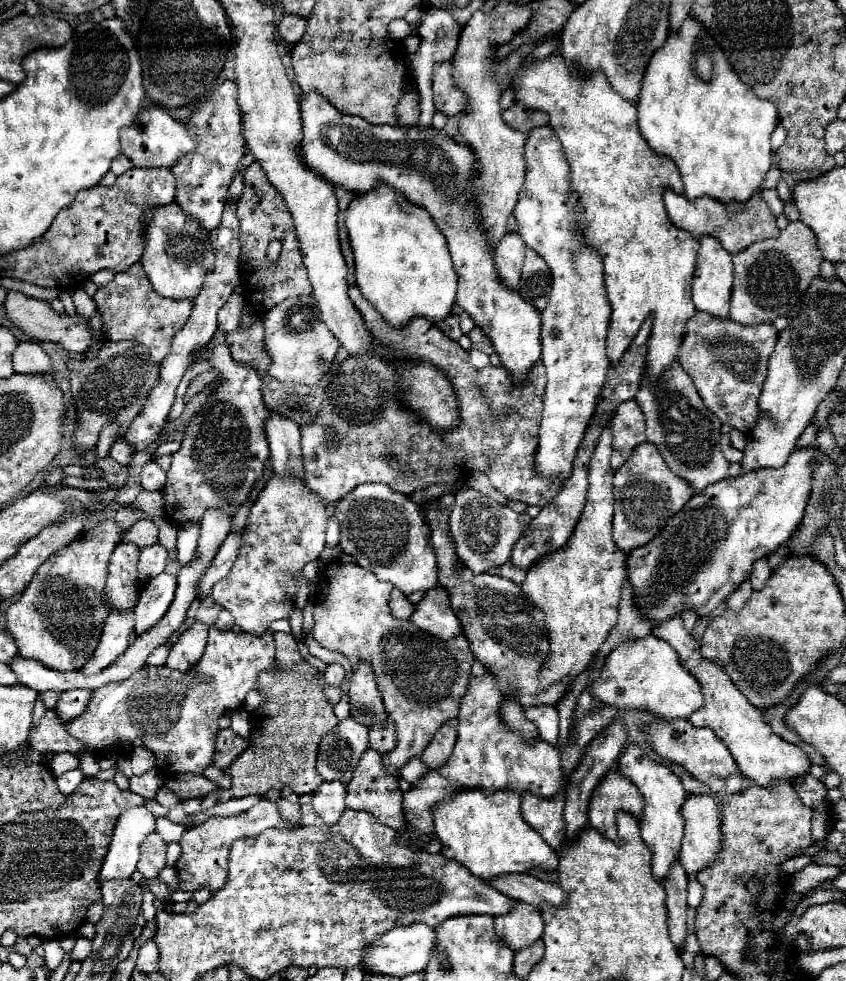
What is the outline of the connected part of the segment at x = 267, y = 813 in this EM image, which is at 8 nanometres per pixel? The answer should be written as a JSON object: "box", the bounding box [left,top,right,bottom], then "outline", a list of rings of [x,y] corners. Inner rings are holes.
{"box":[174,800,290,892],"outline":[[[260,800],[254,808],[250,808],[248,812],[242,812],[238,816],[230,816],[230,818],[212,816],[206,822],[202,822],[200,826],[186,828],[186,832],[180,840],[182,854],[174,866],[178,890],[192,890],[194,892],[200,886],[208,886],[212,892],[216,892],[218,888],[222,888],[222,884],[226,882],[226,876],[228,876],[228,854],[230,854],[230,846],[234,844],[234,840],[262,834],[268,828],[290,828],[280,818],[276,804],[268,802],[268,800]]]}

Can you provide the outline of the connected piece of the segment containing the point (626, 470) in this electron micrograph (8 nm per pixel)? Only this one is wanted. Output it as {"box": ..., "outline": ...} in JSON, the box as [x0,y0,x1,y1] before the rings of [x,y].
{"box":[614,444,694,552],"outline":[[[638,444],[630,458],[616,470],[614,474],[614,542],[622,552],[630,552],[634,548],[640,548],[648,544],[656,534],[666,526],[668,518],[678,514],[684,506],[686,500],[694,496],[694,488],[690,486],[688,480],[682,480],[682,476],[674,474],[660,450],[650,444]]]}

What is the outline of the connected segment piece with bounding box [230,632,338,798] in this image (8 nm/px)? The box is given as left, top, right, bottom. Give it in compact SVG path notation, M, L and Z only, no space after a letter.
M276 632L274 642L280 670L260 674L258 690L266 696L266 702L250 716L250 746L230 766L232 794L236 798L248 794L260 796L270 788L290 788L296 794L314 792L322 782L322 776L314 770L318 740L338 724L334 708L314 682L317 670L298 654L294 636Z

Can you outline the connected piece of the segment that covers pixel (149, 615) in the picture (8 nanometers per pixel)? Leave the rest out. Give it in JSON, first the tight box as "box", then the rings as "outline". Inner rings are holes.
{"box":[136,572,176,634],"outline":[[[162,572],[162,576],[152,578],[150,582],[144,584],[142,592],[140,592],[140,600],[136,604],[136,634],[146,632],[148,628],[152,628],[170,608],[172,600],[174,600],[174,592],[176,592],[176,576]]]}

